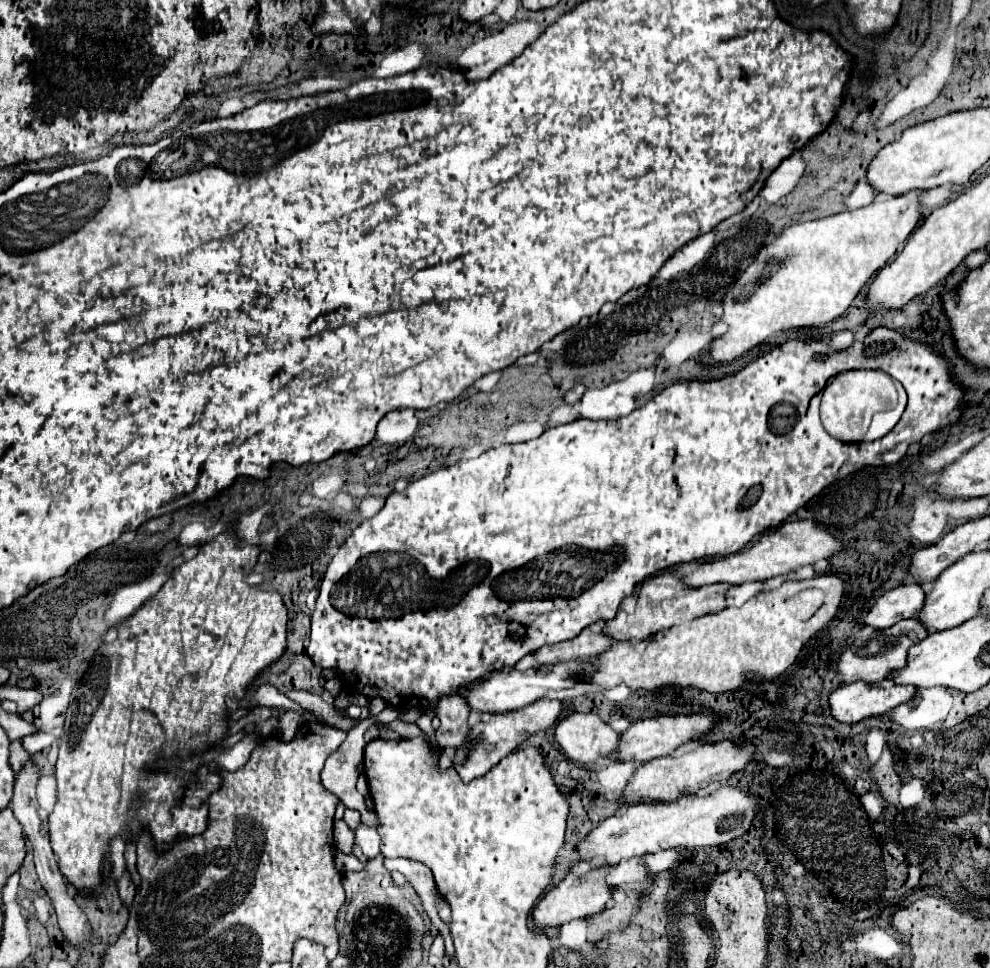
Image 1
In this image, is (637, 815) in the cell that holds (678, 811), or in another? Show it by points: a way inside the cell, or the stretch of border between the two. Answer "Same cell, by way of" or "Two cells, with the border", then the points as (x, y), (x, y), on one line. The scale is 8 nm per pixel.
Same cell, by way of (657, 815)

